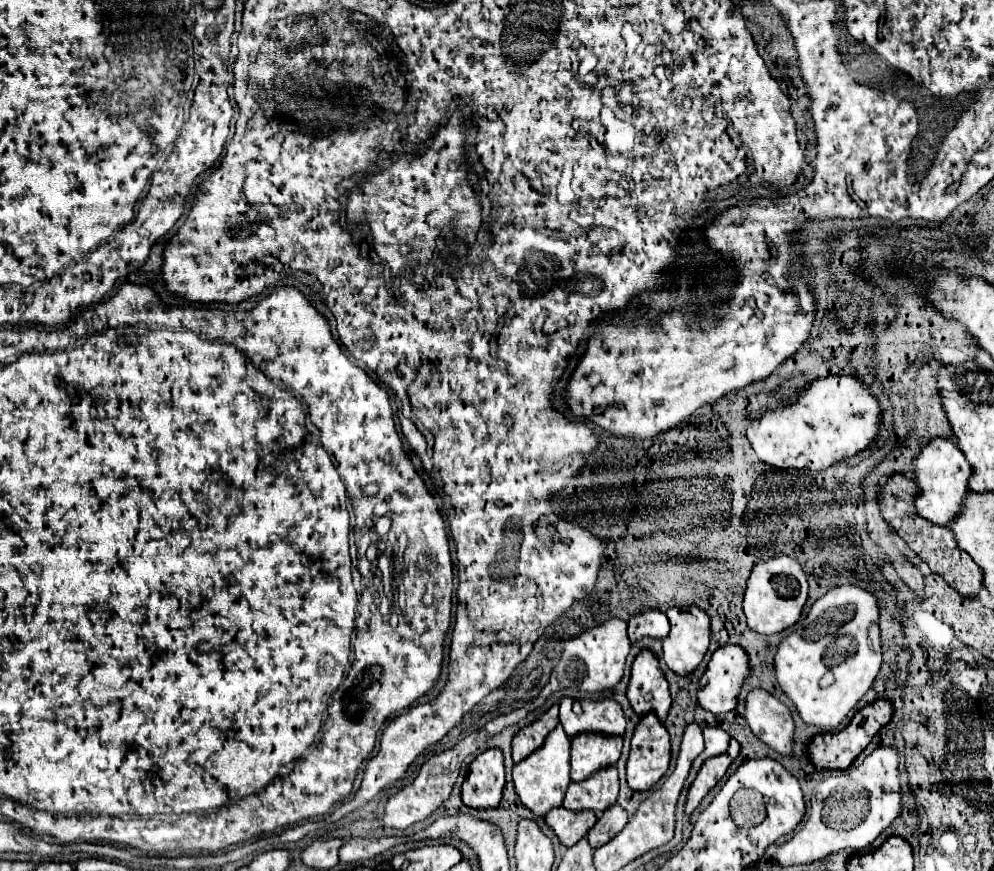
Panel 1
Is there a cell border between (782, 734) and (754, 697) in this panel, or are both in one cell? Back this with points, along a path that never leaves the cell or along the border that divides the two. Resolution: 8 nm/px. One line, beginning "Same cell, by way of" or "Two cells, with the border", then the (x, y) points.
Same cell, by way of (764, 716)

